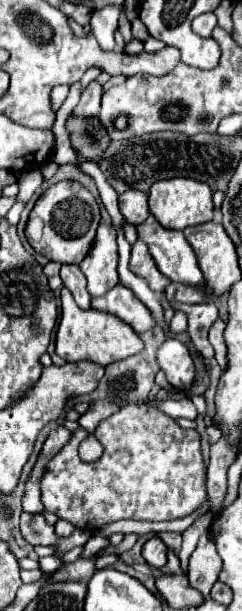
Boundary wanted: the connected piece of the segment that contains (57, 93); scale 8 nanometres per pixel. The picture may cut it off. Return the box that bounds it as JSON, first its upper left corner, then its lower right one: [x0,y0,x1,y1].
[52,85,70,111]

